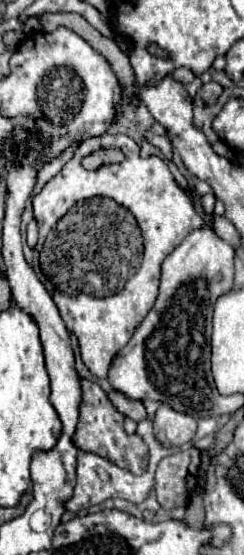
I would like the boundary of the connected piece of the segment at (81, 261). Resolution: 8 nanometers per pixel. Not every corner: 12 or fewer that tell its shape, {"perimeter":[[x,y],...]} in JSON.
{"perimeter":[[83,141],[33,197],[35,273],[107,377],[203,227],[159,157]]}

